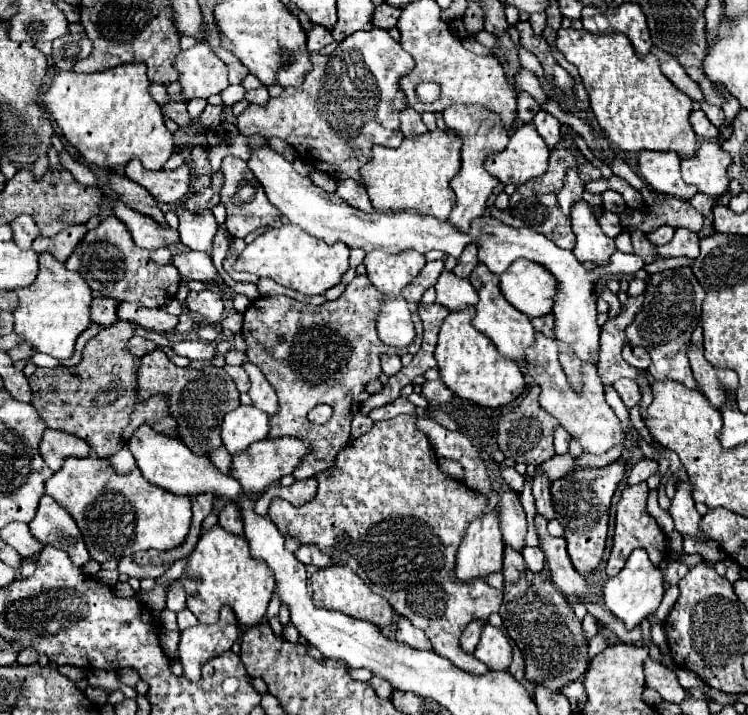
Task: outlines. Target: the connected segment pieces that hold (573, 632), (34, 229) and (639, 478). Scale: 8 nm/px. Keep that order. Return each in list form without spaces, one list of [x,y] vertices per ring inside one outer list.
[[[504,547],[504,599],[500,605],[500,617],[504,629],[518,645],[524,657],[524,677],[534,685],[544,685],[552,693],[572,681],[582,681],[588,671],[588,641],[582,631],[582,623],[576,619],[568,599],[556,591],[556,585],[544,573],[532,573],[520,551]]]
[[[20,215],[10,223],[12,231],[14,231],[14,241],[22,247],[22,249],[30,249],[32,241],[40,235],[38,225],[34,223],[34,219],[30,215]]]
[[[640,459],[632,471],[630,471],[630,477],[628,477],[628,483],[630,485],[636,485],[636,483],[642,483],[646,481],[650,475],[654,475],[658,471],[658,463],[654,459]]]

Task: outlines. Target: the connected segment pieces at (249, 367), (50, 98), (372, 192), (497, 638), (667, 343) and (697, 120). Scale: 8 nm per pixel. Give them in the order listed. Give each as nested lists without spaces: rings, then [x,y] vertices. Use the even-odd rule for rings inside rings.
[[[244,363],[244,369],[246,369],[246,373],[250,375],[250,381],[252,381],[252,387],[248,391],[252,403],[260,411],[264,411],[266,415],[276,415],[276,411],[278,411],[278,397],[276,397],[272,385],[264,379],[262,371],[256,365]]]
[[[144,63],[118,65],[96,73],[62,71],[56,75],[52,87],[48,89],[48,93],[44,93],[42,101],[48,113],[52,115],[52,119],[56,121],[56,125],[60,127],[66,141],[72,147],[76,147],[88,163],[114,171],[114,169],[122,169],[132,159],[140,159],[148,171],[160,171],[174,151],[174,137],[166,129],[162,111],[158,103],[150,97],[148,87],[150,87],[150,79],[146,77]]]
[[[434,129],[424,135],[406,137],[400,147],[374,147],[374,157],[360,169],[366,191],[376,211],[416,211],[436,219],[448,219],[454,207],[454,191],[450,181],[460,171],[462,139],[454,129]]]
[[[490,623],[484,627],[474,657],[488,665],[488,669],[508,669],[512,663],[512,647],[504,633]]]
[[[680,267],[650,275],[650,283],[646,285],[644,295],[646,299],[642,311],[626,329],[630,343],[644,347],[650,353],[652,365],[648,367],[648,373],[652,375],[652,379],[670,379],[686,385],[688,389],[696,389],[698,383],[694,381],[686,351],[690,345],[690,335],[696,329],[702,313],[702,299],[706,295],[702,285],[698,283],[690,267]]]
[[[698,107],[690,115],[690,125],[694,127],[694,131],[696,131],[698,137],[704,137],[704,139],[716,139],[718,137],[718,129],[708,121],[708,117],[704,115],[704,111],[698,109]]]

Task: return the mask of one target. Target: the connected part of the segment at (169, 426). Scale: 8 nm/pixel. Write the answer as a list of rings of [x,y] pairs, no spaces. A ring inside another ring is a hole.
[[[152,397],[152,399],[148,399],[148,403],[136,401],[136,411],[132,413],[132,421],[124,431],[124,439],[130,439],[132,429],[136,429],[144,423],[152,425],[160,433],[164,431],[166,435],[178,437],[178,427],[176,427],[176,421],[170,417],[166,397]]]

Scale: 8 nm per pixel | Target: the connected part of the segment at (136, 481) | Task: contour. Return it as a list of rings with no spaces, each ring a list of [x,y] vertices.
[[[100,457],[64,459],[62,469],[46,481],[46,493],[62,503],[76,519],[88,553],[98,563],[122,559],[142,549],[168,551],[178,547],[190,529],[192,511],[188,497],[148,483],[138,467],[120,475]]]

